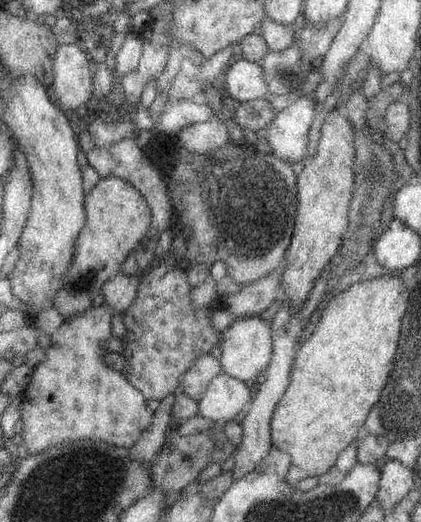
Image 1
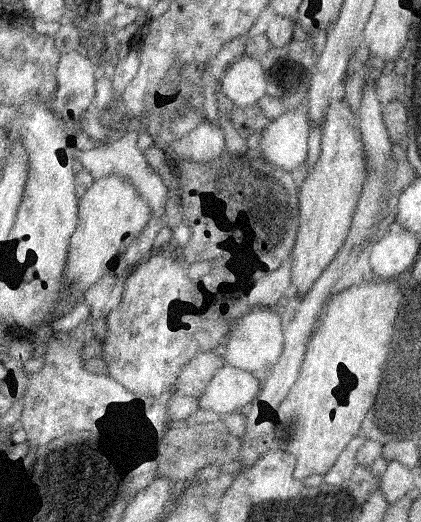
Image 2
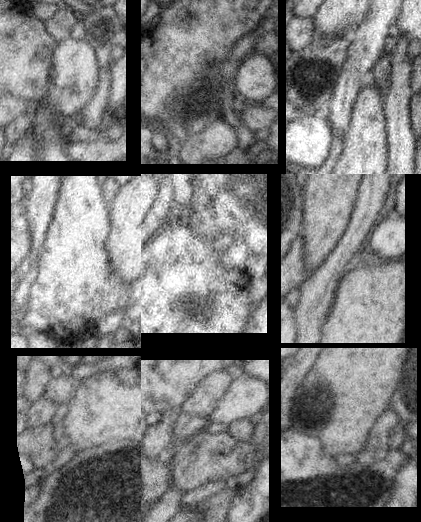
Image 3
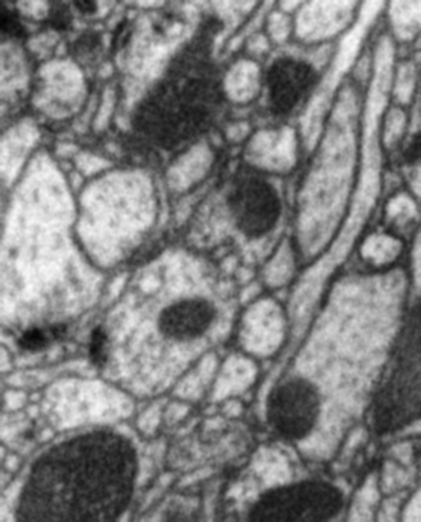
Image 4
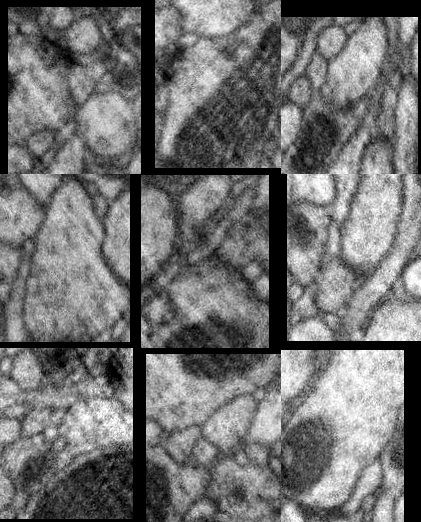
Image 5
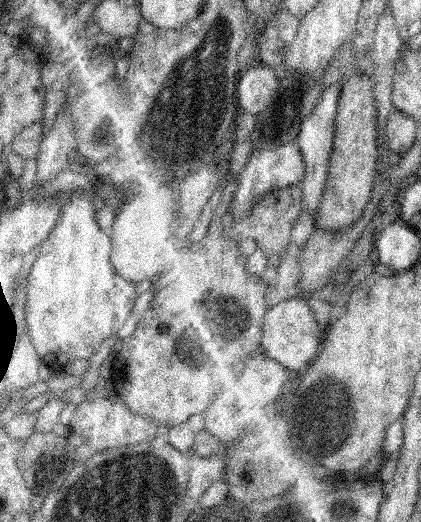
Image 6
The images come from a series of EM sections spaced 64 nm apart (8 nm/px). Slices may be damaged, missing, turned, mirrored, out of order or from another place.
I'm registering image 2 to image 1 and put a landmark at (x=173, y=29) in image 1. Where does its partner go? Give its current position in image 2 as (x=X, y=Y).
(x=175, y=31)

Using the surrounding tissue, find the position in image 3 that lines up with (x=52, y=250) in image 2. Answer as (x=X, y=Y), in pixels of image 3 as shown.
(x=88, y=256)

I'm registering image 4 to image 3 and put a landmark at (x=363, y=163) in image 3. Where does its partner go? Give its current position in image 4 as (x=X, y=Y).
(x=332, y=173)

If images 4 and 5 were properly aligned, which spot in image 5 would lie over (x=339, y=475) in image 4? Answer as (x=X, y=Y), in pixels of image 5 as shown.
(x=346, y=519)

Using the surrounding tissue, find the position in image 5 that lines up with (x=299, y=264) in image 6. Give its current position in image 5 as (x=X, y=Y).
(x=326, y=282)

